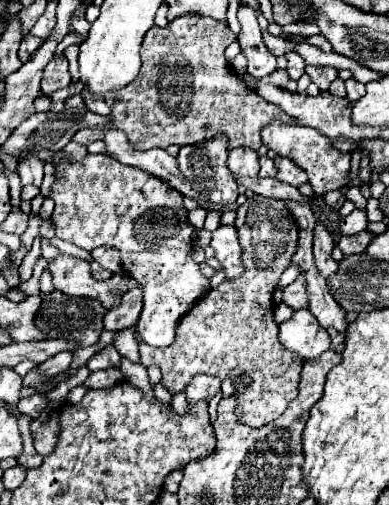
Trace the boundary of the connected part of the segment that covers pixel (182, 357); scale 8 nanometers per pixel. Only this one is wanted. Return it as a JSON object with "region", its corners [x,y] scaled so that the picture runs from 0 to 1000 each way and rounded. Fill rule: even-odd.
{"region":[[[666,386],[640,390],[614,414],[609,414],[609,438],[604,438],[609,461],[614,461],[614,477],[620,477],[620,493],[625,493],[625,525],[630,525],[630,541],[604,552],[604,556],[573,556],[558,572],[542,572],[455,644],[455,671],[445,683],[409,691],[409,687],[388,687],[378,679],[357,679],[357,707],[362,707],[362,723],[368,727],[388,727],[404,723],[419,739],[419,762],[440,774],[440,778],[460,778],[481,766],[481,758],[491,754],[491,747],[512,743],[512,739],[532,739],[532,743],[553,743],[563,750],[599,750],[604,754],[604,786],[614,794],[609,802],[609,826],[620,830],[620,838],[635,838],[645,846],[676,846],[697,834],[707,834],[743,802],[748,790],[763,786],[763,758],[774,747],[774,727],[779,715],[769,715],[769,707],[758,707],[758,699],[728,691],[728,683],[717,679],[717,648],[702,636],[702,576],[717,560],[722,541],[743,529],[748,509],[763,493],[763,446],[748,434],[743,414],[733,414],[728,398],[707,398],[707,394],[681,394]],[[620,739],[635,739],[650,758],[645,762],[609,762],[609,750],[620,747]]]}

